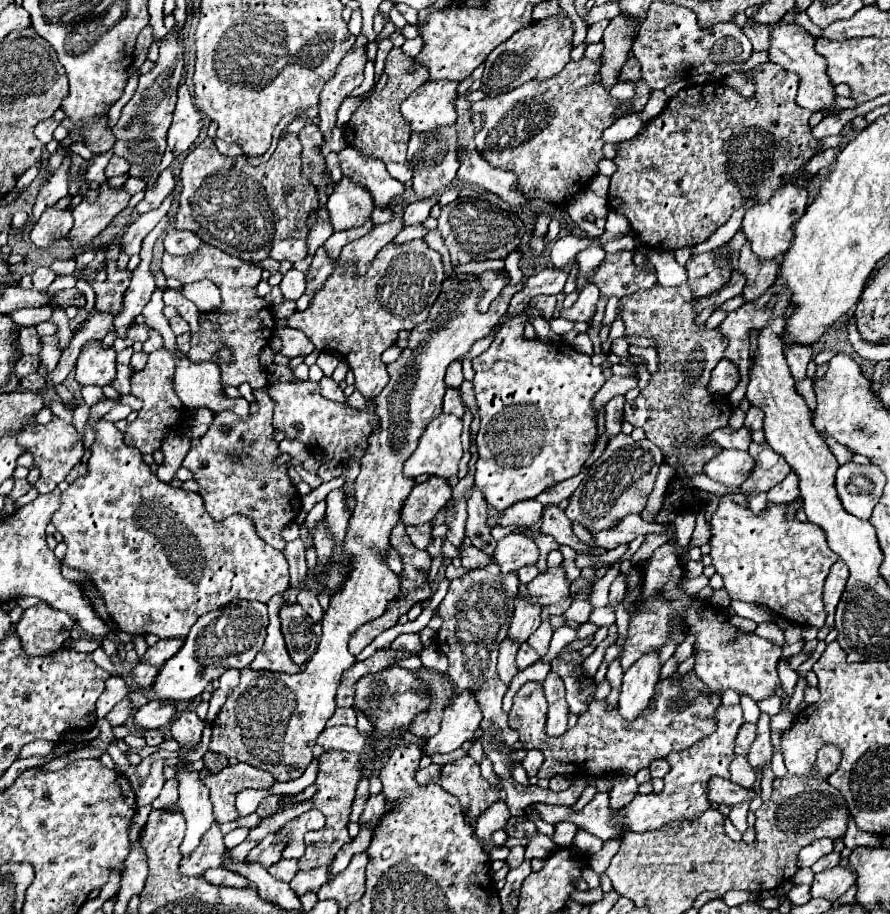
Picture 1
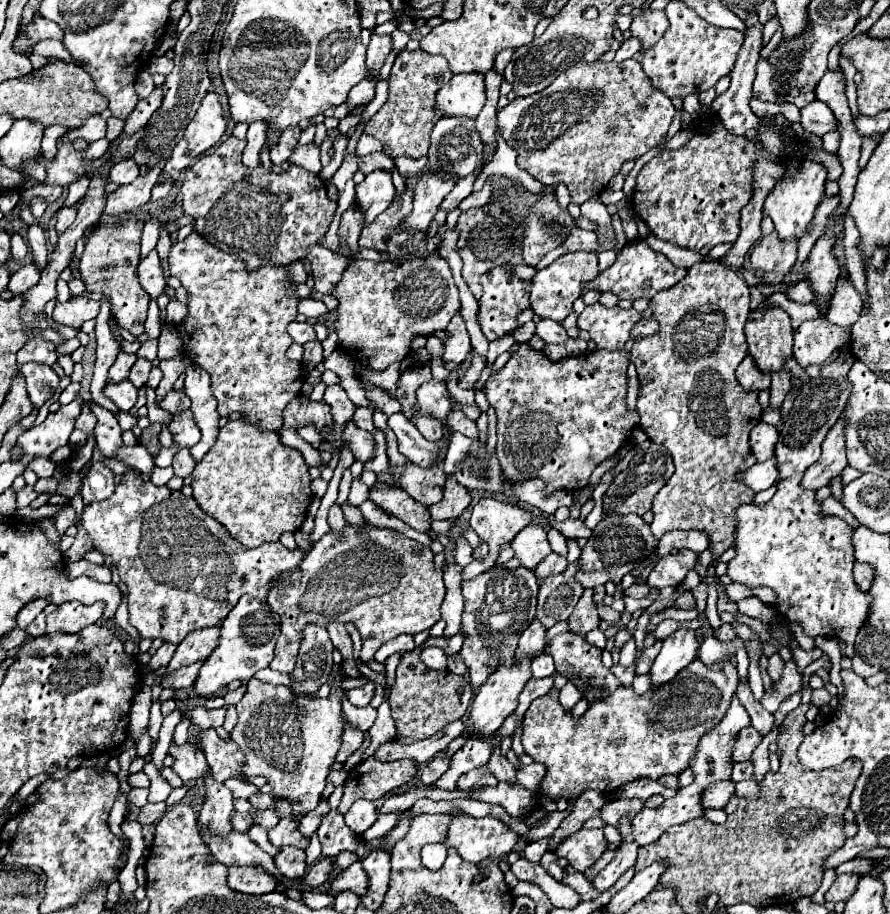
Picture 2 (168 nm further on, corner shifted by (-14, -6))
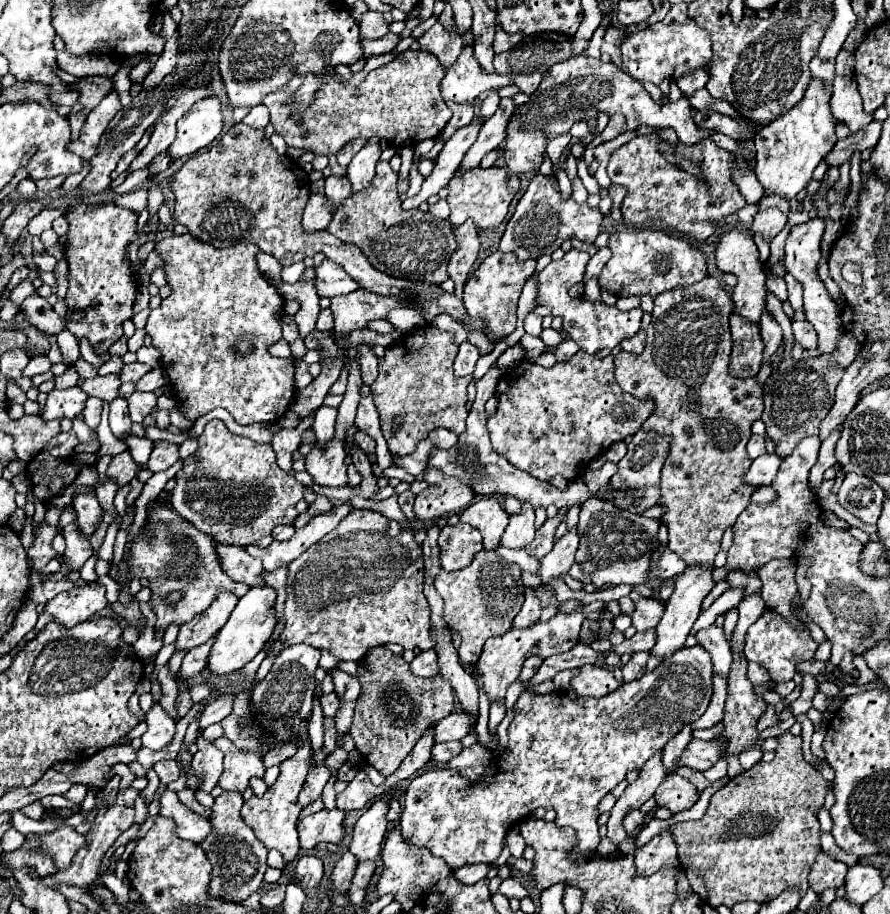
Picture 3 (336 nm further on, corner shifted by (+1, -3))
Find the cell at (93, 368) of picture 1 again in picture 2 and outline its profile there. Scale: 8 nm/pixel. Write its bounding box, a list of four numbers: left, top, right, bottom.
[102,378,138,410]

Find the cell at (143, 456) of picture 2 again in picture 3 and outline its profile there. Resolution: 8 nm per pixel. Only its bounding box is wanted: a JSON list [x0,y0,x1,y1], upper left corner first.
[73,419,95,443]

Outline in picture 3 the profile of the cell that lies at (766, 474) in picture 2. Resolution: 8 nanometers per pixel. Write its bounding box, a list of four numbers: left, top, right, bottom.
[745,455,781,485]

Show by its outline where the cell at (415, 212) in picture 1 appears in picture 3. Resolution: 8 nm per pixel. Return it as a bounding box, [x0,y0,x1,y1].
[459,99,517,171]

